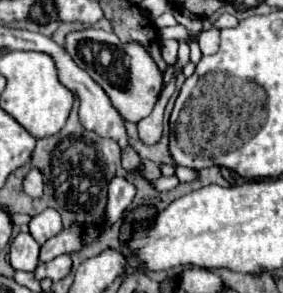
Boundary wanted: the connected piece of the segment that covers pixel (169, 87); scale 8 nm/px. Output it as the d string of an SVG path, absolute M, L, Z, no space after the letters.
M175 69L171 81L163 87L161 97L159 97L159 101L157 101L153 113L151 113L147 119L141 119L141 121L137 123L137 127L139 127L139 137L141 137L141 141L143 141L145 145L155 145L155 143L161 139L161 133L163 133L163 113L165 113L165 105L167 105L169 97L171 97L173 91L175 91L175 81L177 81L177 75L179 75L179 73L181 73L181 69Z

